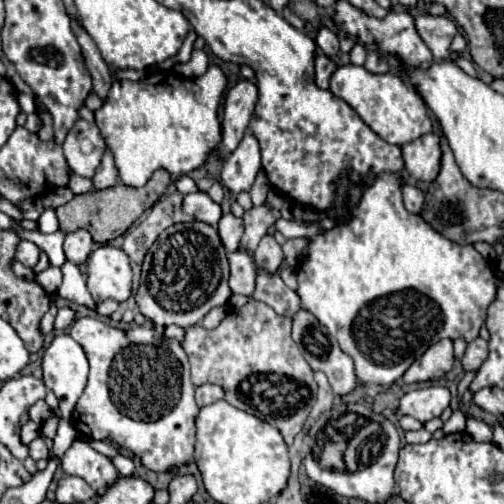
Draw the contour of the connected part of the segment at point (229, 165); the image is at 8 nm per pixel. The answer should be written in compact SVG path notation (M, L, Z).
M246 134L240 140L238 148L230 154L230 158L224 160L222 174L220 174L222 186L226 186L232 194L250 190L260 166L262 166L262 162L260 162L258 140L254 140L254 136L250 136L250 134Z

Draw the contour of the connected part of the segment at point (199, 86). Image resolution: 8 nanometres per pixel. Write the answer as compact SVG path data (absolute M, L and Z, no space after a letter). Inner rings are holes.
M210 66L202 76L198 76L198 80L186 80L178 76L174 70L156 72L146 80L138 82L114 80L106 104L102 104L100 110L96 110L96 126L100 128L100 134L114 156L118 180L126 186L144 186L158 168L166 168L172 176L188 174L200 168L208 160L210 150L218 144L220 136L218 106L224 88L226 76L218 66Z

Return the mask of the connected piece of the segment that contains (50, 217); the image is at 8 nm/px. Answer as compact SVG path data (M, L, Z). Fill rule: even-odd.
M52 208L44 210L44 212L42 212L42 216L38 218L38 230L40 230L40 232L46 232L46 234L50 234L50 232L56 232L56 230L58 230L56 212L54 212Z

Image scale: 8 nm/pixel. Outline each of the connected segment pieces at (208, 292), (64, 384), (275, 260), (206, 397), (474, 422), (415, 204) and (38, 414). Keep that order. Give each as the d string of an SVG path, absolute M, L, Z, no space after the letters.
M196 220L166 228L152 244L142 264L136 304L156 328L178 324L186 330L196 326L212 308L226 306L230 296L228 258L218 240L218 232Z
M58 334L54 336L54 340L50 342L50 346L44 350L44 356L42 356L42 380L46 384L46 388L50 388L60 406L58 406L58 412L60 412L60 418L64 420L70 420L70 414L78 402L78 396L82 394L82 388L86 386L86 380L88 380L88 360L86 360L86 354L82 350L82 346L68 334Z
M266 234L254 252L254 264L258 266L258 270L266 270L266 272L274 274L280 268L282 260L284 260L284 256L282 256L280 244L270 234Z
M202 384L196 388L196 404L198 406L206 406L206 404L212 404L222 398L224 398L224 392L218 384Z
M468 418L466 422L466 432L476 440L476 442L492 442L492 430L486 422L478 418Z
M400 184L400 190L402 190L402 198L404 198L406 210L414 212L414 214L420 214L424 194L416 186L410 186L410 184Z
M38 400L32 408L30 408L30 420L36 422L36 424L42 424L44 420L48 420L50 416L54 416L56 412L44 402L44 400Z

